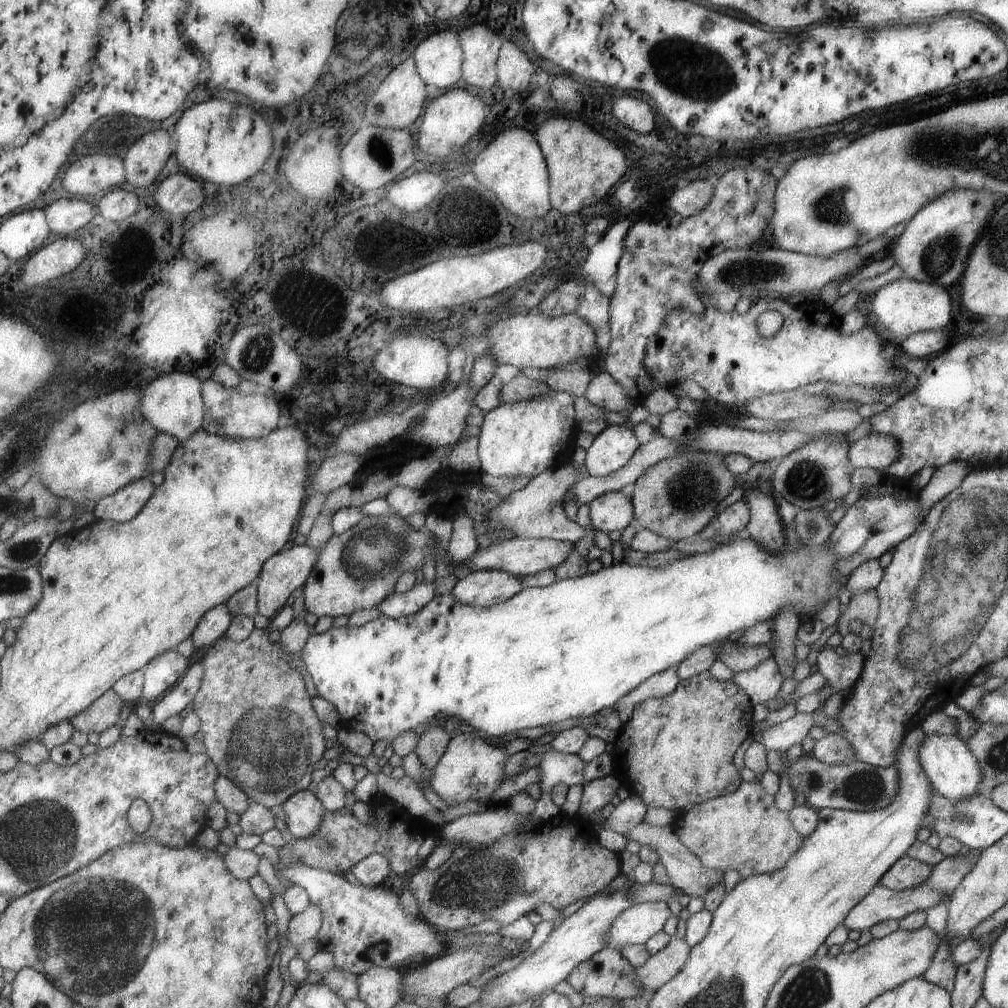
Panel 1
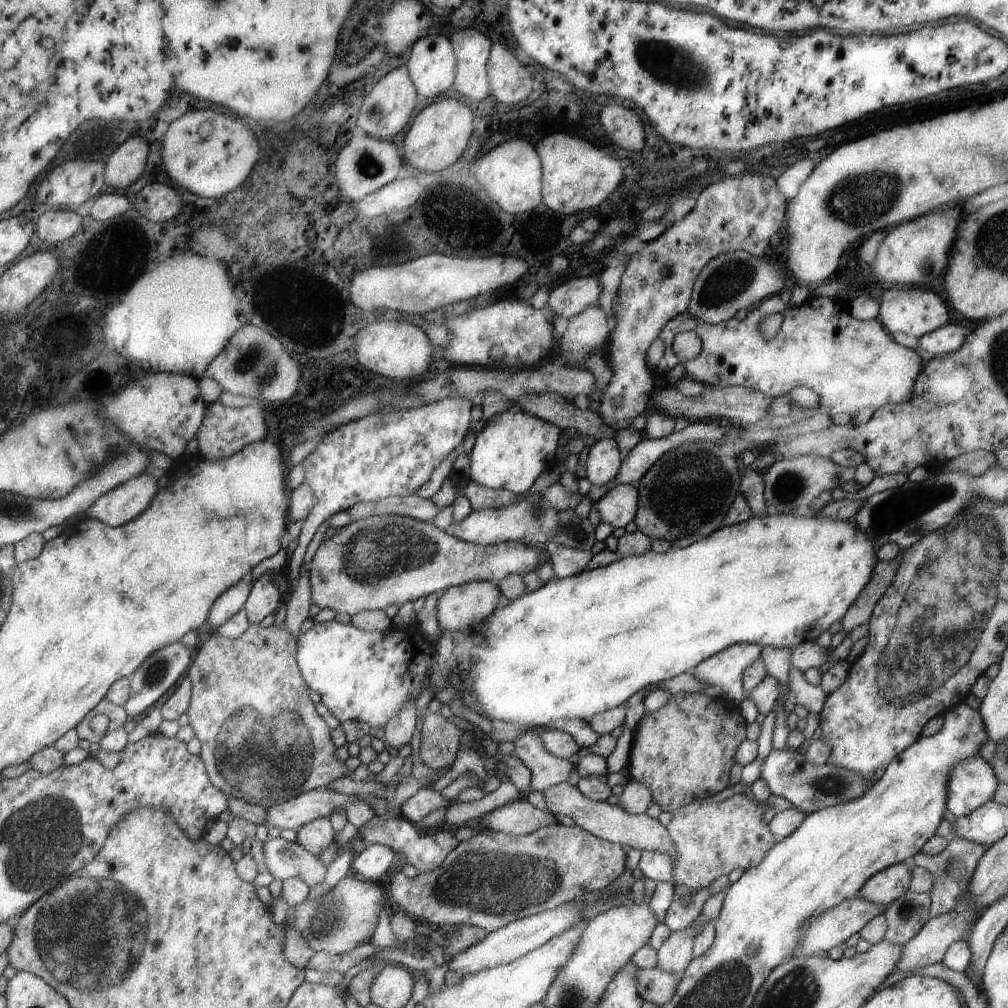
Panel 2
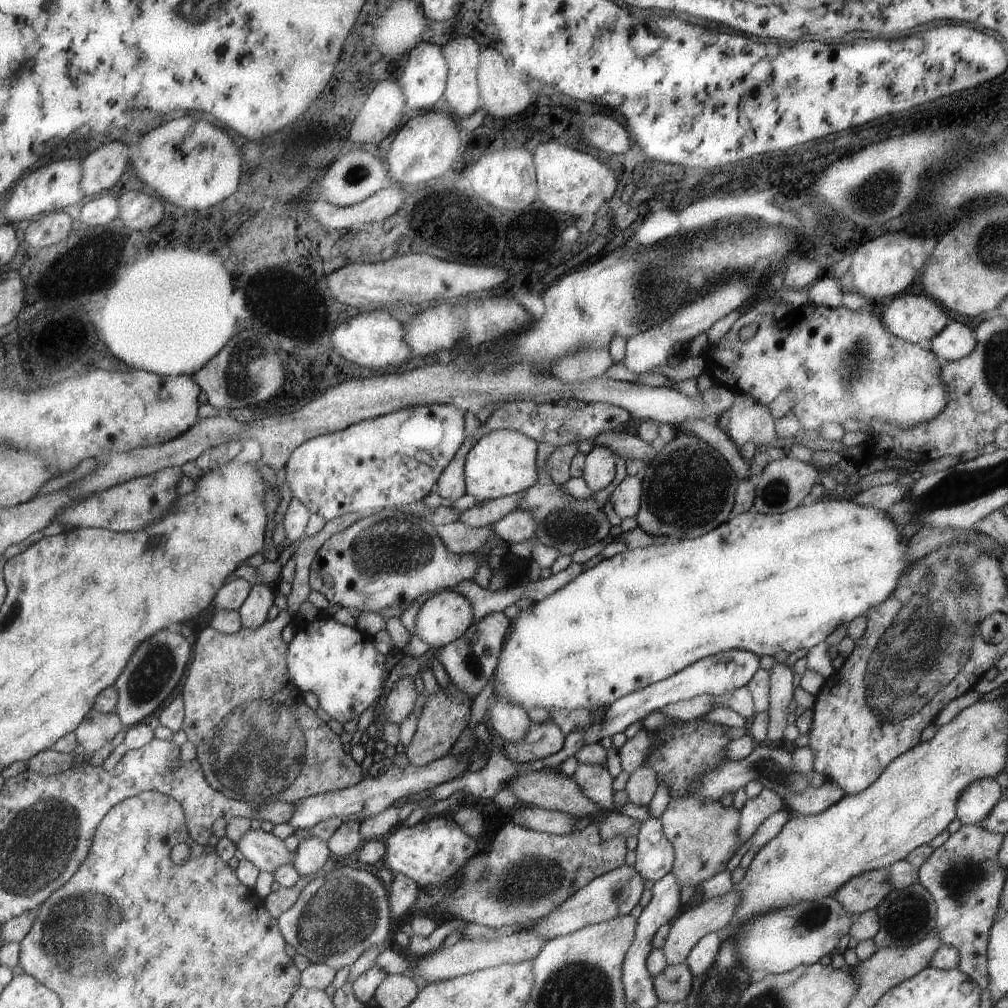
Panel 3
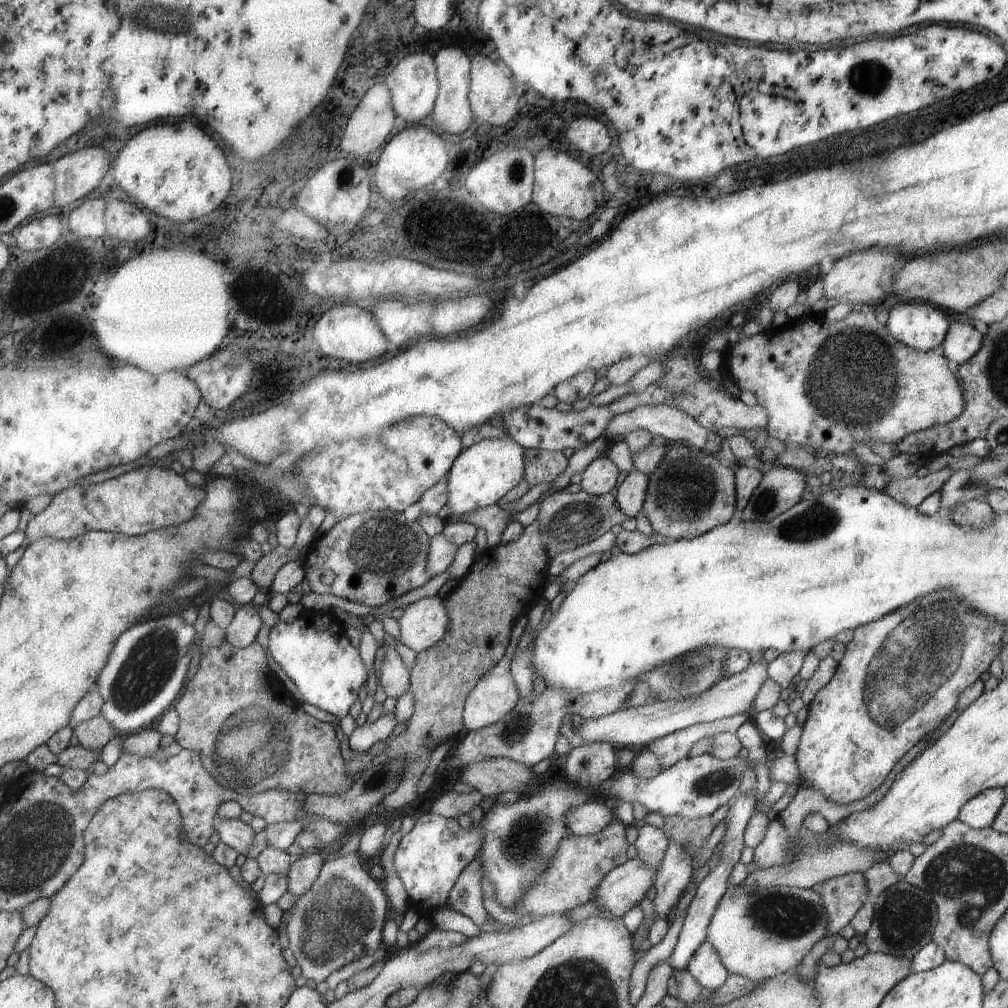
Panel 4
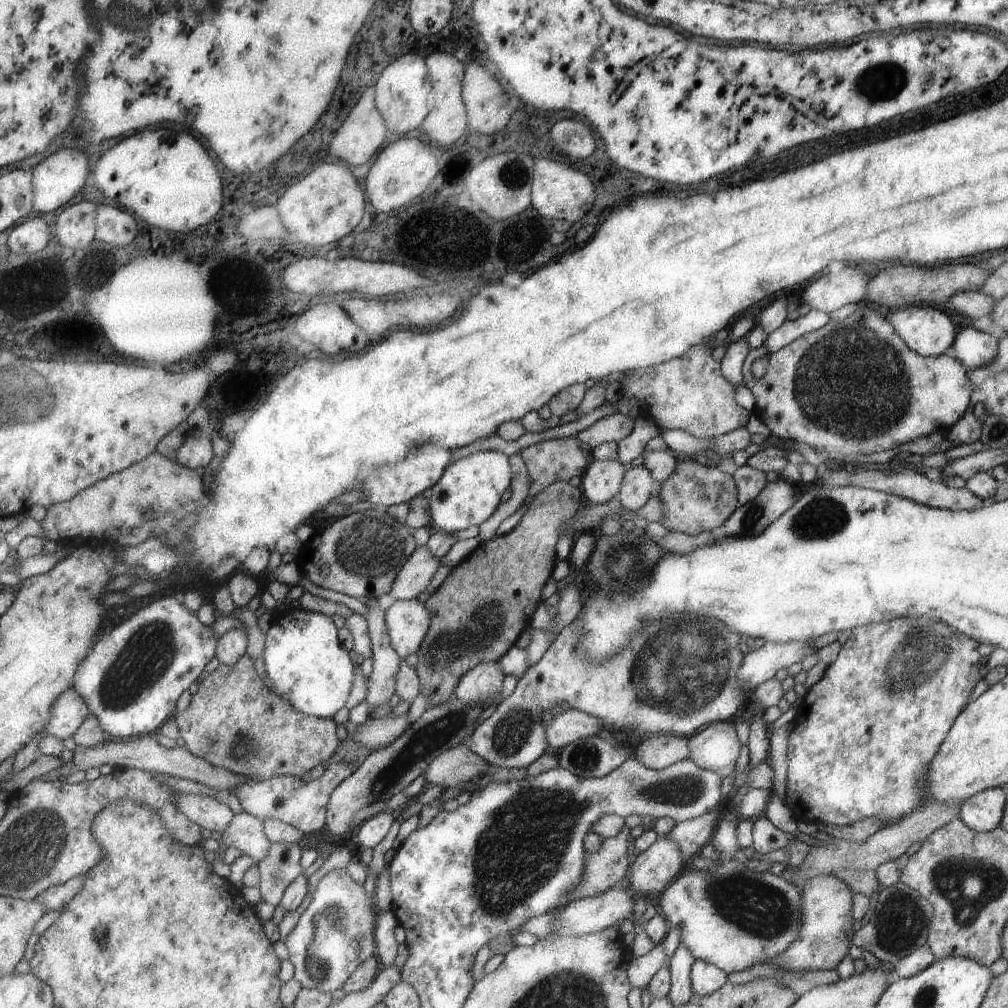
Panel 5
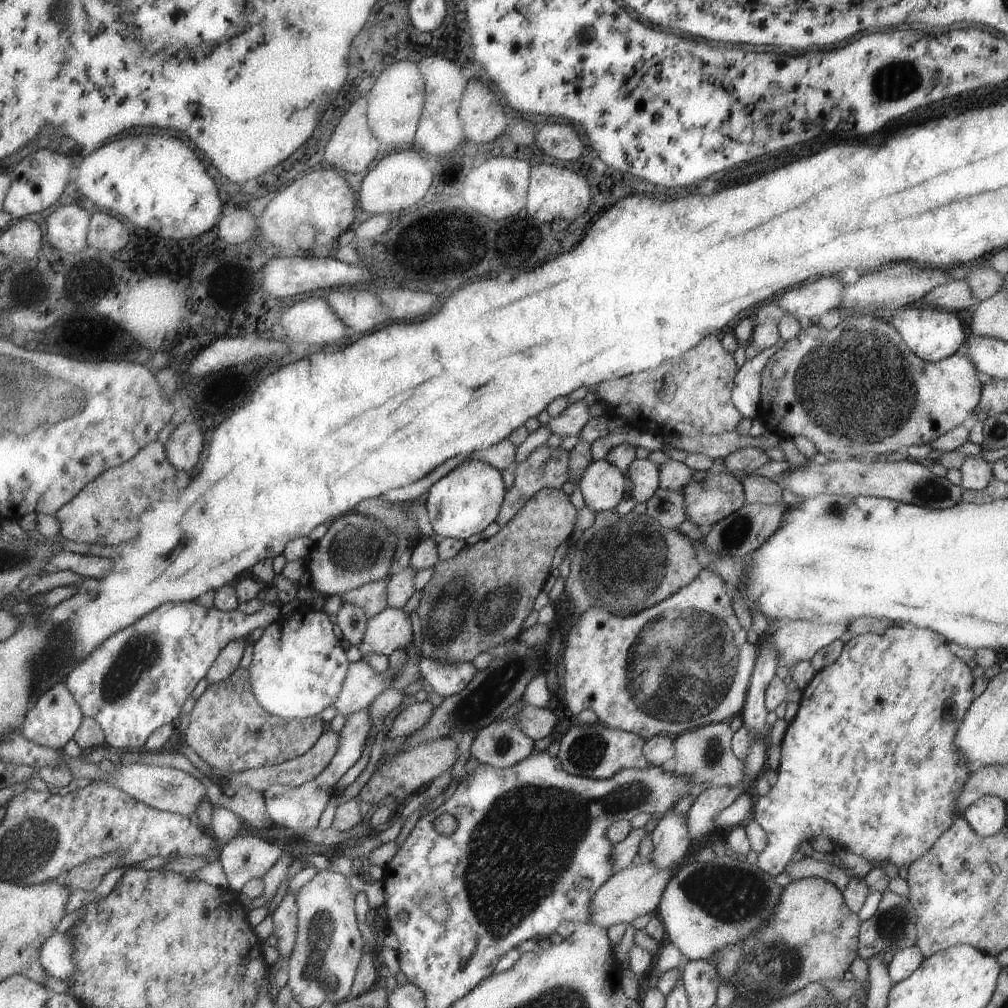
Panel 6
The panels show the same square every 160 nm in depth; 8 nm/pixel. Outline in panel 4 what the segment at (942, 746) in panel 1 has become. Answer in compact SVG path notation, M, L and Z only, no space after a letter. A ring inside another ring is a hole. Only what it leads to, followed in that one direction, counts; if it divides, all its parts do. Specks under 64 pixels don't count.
M1002 788L985 789L962 804L956 818L972 829L989 827L1006 799Z

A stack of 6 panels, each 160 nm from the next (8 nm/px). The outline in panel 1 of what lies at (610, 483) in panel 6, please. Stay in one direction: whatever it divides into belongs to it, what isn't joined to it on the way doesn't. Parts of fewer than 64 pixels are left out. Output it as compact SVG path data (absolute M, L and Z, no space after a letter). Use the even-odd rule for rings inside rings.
M607 425L586 448L583 463L585 470L593 477L613 473L631 458L638 446L631 428Z

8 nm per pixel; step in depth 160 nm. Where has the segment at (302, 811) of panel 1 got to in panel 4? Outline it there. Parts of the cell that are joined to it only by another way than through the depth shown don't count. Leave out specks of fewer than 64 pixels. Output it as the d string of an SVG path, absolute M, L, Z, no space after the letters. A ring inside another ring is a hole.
M317 852L295 857L286 873L288 879L287 892L295 898L305 894L315 882L323 864L324 862Z

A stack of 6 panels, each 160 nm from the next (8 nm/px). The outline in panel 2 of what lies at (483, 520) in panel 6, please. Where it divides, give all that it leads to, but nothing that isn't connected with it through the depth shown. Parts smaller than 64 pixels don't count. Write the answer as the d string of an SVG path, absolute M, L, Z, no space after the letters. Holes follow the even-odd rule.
M514 406L494 414L474 436L469 455L469 478L490 489L506 488L516 495L529 490L535 479L557 458L556 448L562 430L538 416Z

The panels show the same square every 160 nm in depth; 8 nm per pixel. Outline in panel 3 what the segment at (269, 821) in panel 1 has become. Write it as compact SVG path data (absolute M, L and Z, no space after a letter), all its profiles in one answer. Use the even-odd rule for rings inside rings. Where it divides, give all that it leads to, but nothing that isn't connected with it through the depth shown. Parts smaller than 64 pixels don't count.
M447 754L443 758L434 760L422 767L409 764L405 768L399 768L396 765L390 764L387 771L383 772L383 774L370 773L369 776L362 778L353 786L338 791L311 795L295 801L292 804L292 813L287 823L295 831L302 831L303 829L310 829L318 822L333 817L343 818L343 816L353 816L353 818L359 820L366 819L367 817L383 812L392 802L403 796L421 792L421 790L425 790L426 788L431 789L438 784L459 777L461 773L465 772L465 767L469 766L468 760L471 754L460 757L459 759Z

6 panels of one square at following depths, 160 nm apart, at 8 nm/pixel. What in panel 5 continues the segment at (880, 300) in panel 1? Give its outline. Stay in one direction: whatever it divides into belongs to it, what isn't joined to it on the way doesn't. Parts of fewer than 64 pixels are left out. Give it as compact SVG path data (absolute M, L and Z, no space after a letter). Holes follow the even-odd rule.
M907 305L892 310L889 323L901 341L916 354L923 357L944 355L945 350L951 347L957 336L957 328L951 322L948 311L942 307L929 305Z

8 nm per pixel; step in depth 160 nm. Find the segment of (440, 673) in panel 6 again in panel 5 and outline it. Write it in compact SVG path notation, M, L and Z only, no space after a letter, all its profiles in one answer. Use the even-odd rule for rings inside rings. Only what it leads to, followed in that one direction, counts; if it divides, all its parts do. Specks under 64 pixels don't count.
M497 661L475 664L465 674L461 674L453 690L454 697L465 706L483 703L488 707L497 704L504 676Z

